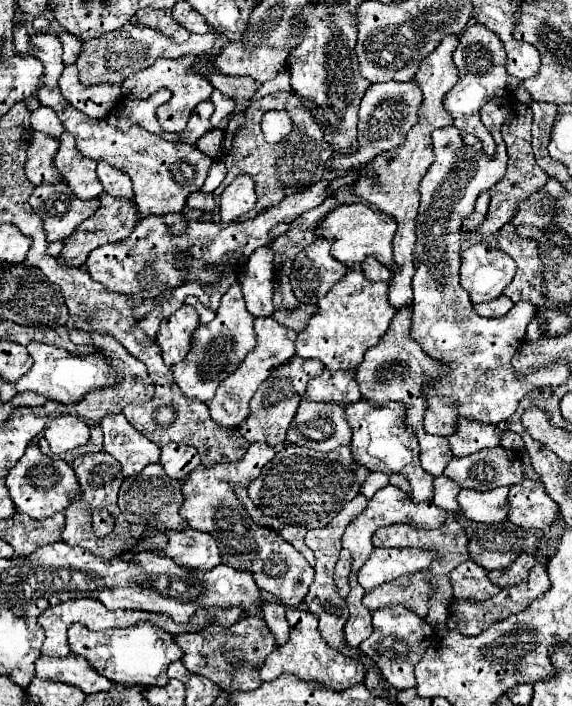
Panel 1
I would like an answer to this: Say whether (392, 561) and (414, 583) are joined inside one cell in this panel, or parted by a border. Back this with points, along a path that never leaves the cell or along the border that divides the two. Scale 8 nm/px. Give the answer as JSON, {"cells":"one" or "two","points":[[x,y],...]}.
{"cells":"two","points":[[367,591],[390,582],[394,578],[428,569]]}

